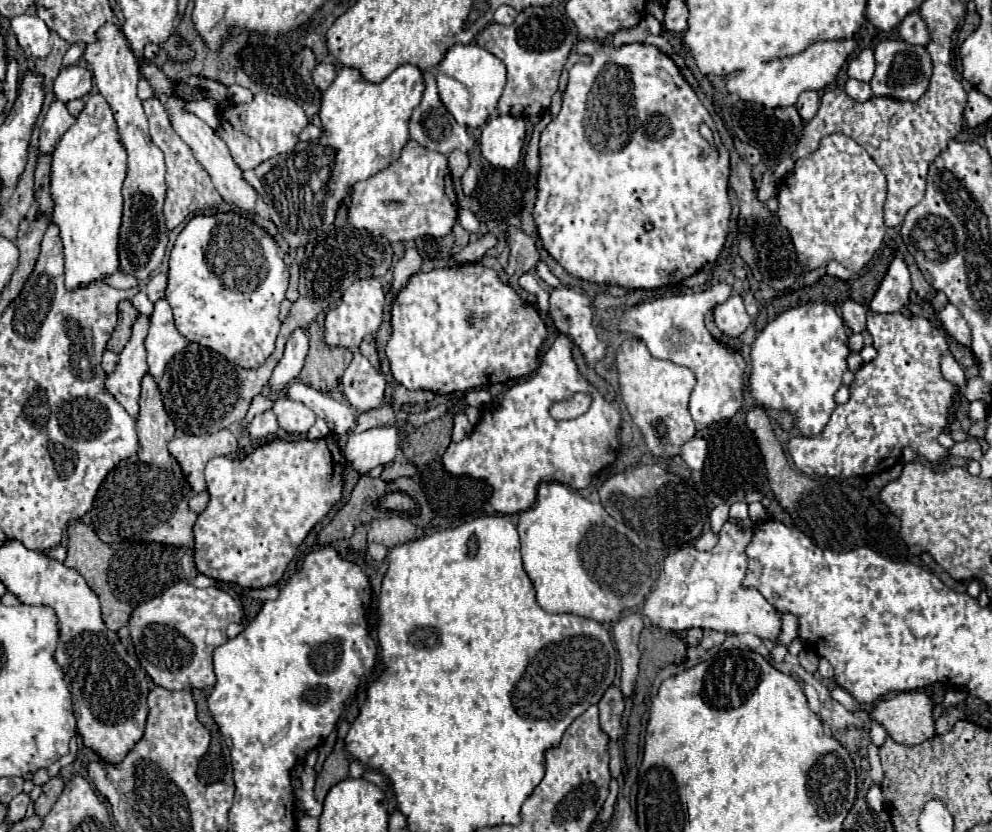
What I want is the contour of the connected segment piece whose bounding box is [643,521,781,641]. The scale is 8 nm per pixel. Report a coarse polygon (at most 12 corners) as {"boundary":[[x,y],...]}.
{"boundary":[[753,529],[667,555],[643,615],[775,641],[781,617],[741,587]]}

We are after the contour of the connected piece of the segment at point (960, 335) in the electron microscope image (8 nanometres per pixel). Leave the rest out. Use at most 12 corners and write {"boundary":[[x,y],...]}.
{"boundary":[[949,303],[939,313],[949,337],[971,345],[971,331]]}

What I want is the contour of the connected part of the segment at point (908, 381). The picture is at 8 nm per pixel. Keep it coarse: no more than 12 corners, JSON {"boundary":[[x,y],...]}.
{"boundary":[[867,313],[877,359],[817,437],[805,475],[869,477],[939,445],[955,405],[945,335],[925,317]]}

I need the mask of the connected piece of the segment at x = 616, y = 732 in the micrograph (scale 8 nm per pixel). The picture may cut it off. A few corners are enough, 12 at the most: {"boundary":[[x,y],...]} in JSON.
{"boundary":[[611,685],[597,705],[603,731],[611,739],[623,733],[621,689]]}

